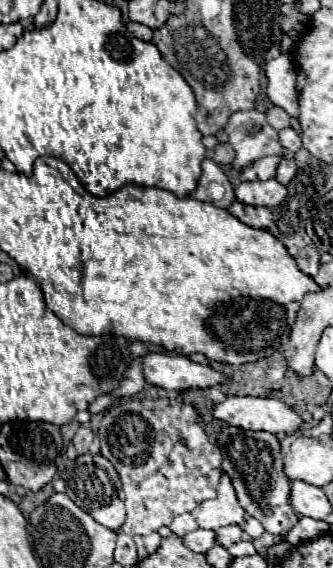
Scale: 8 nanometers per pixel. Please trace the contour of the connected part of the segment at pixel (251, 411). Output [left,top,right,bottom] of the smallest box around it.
[214,396,304,434]

